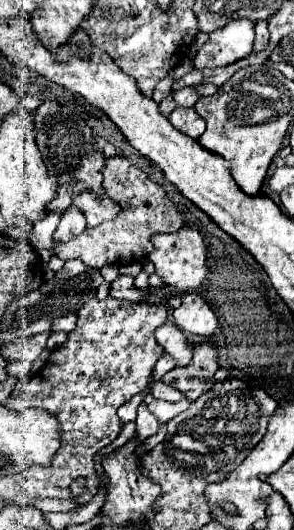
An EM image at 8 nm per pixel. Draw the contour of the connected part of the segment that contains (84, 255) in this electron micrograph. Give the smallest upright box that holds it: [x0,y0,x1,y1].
[54,157,182,269]

